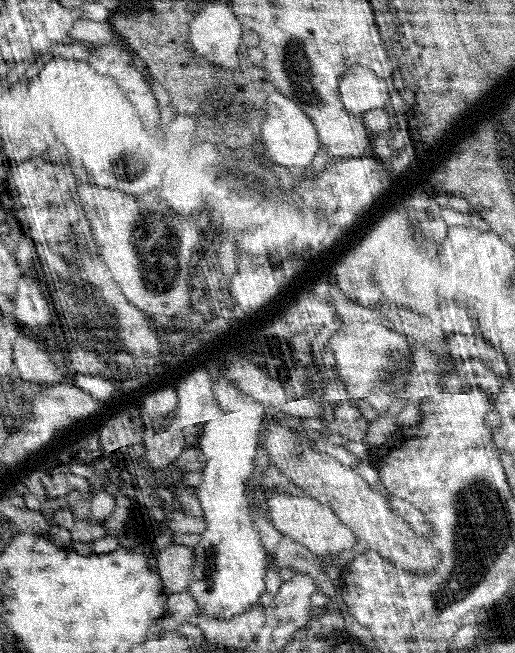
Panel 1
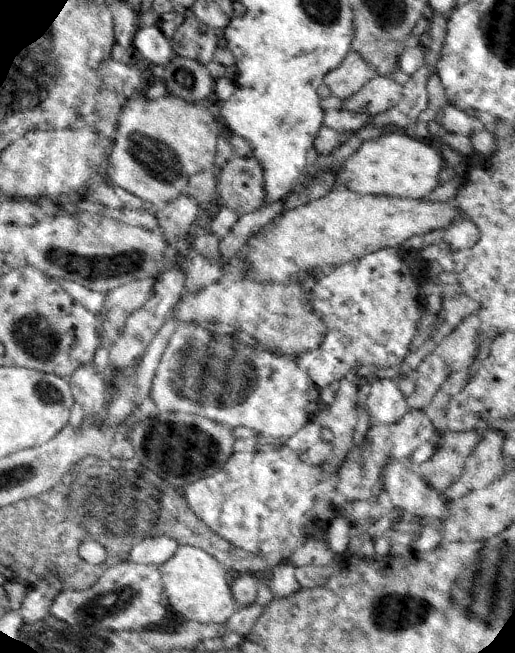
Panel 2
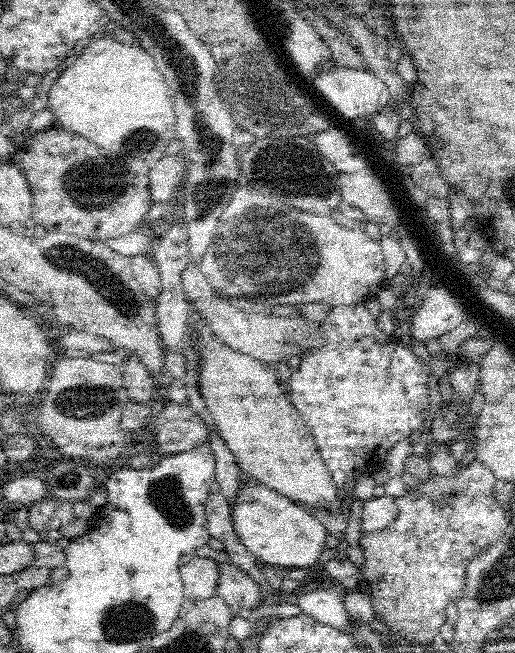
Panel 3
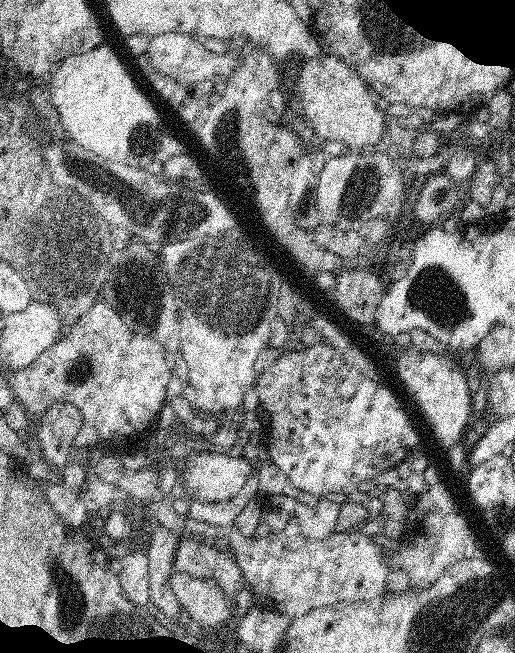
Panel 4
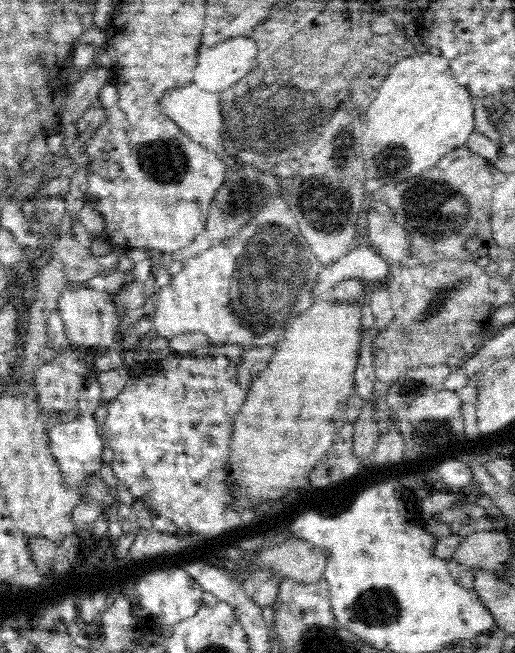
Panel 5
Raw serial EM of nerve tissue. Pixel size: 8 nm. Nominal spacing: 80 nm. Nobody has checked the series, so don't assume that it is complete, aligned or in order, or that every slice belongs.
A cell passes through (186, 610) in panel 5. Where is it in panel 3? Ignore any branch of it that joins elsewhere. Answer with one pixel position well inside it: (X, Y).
(327, 605)

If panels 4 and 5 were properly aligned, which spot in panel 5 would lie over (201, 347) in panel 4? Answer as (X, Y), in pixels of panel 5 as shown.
(207, 272)

